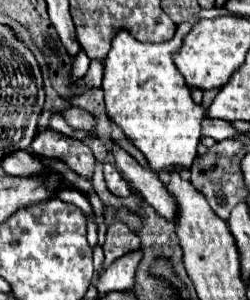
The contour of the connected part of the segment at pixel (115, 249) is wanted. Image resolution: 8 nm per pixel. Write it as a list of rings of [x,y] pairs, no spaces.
[[[116,221],[108,225],[106,231],[106,241],[104,241],[104,267],[108,267],[112,261],[116,261],[118,257],[138,251],[142,247],[142,239],[138,235],[134,235],[134,231],[130,231],[124,223]]]

